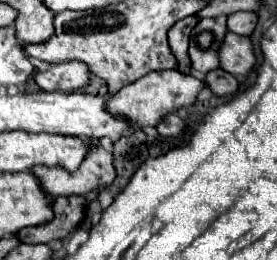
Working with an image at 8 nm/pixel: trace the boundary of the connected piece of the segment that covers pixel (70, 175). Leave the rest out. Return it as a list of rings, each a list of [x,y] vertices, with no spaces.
[[[91,142],[91,154],[81,162],[77,172],[65,172],[63,168],[33,168],[31,172],[41,180],[49,196],[89,194],[91,190],[105,190],[115,180],[113,154]]]

